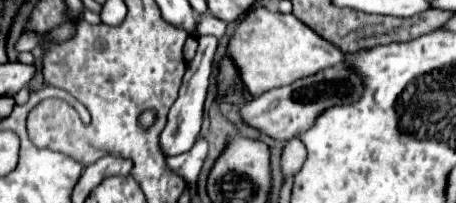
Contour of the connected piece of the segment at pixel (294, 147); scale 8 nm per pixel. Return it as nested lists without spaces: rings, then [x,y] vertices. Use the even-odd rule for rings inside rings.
[[[297,138],[289,140],[285,144],[285,148],[283,148],[283,154],[281,154],[281,172],[283,172],[283,178],[287,180],[289,176],[295,176],[301,170],[306,157],[307,150],[303,146],[303,142],[297,140]]]

